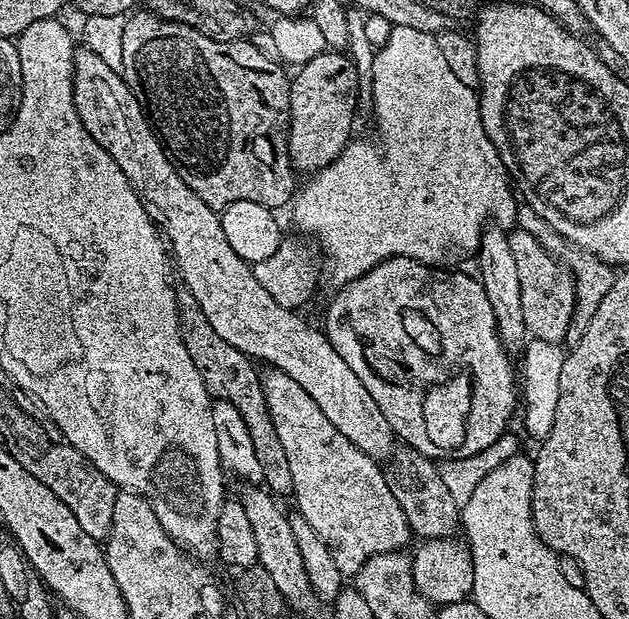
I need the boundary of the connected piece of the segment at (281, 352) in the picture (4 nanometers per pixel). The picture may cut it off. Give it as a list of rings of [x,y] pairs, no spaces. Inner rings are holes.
[[[85,47],[79,48],[74,54],[74,106],[88,135],[92,135],[92,139],[96,139],[96,143],[100,143],[100,147],[104,147],[104,151],[108,151],[108,155],[112,155],[112,159],[120,163],[120,171],[128,175],[128,183],[132,183],[144,211],[148,211],[168,242],[177,276],[178,273],[182,276],[181,284],[192,291],[196,303],[200,303],[200,311],[204,311],[216,335],[220,335],[224,343],[232,343],[232,347],[236,347],[236,351],[240,351],[245,357],[258,363],[267,361],[275,370],[292,375],[292,379],[296,379],[296,383],[300,383],[300,387],[304,387],[304,391],[308,391],[308,395],[316,399],[316,407],[324,411],[332,427],[336,427],[336,431],[340,431],[344,439],[356,443],[356,447],[360,447],[360,451],[364,451],[364,455],[368,455],[373,461],[385,462],[396,448],[396,438],[388,419],[384,419],[384,411],[376,407],[376,399],[368,395],[364,383],[360,383],[352,367],[348,367],[348,363],[340,359],[340,351],[332,347],[319,326],[317,329],[316,326],[309,325],[304,318],[298,317],[302,315],[295,310],[280,307],[280,303],[276,303],[276,299],[272,299],[272,295],[268,295],[268,291],[260,287],[253,268],[244,259],[240,259],[240,255],[236,255],[236,251],[232,251],[228,244],[219,210],[208,207],[208,203],[204,203],[204,199],[200,199],[200,195],[196,195],[196,191],[192,191],[192,187],[188,187],[188,183],[184,183],[184,179],[176,175],[176,167],[172,167],[162,142],[158,140],[158,134],[146,120],[146,113],[132,95],[121,72],[108,67],[108,63],[100,59],[100,55],[92,55],[92,51]]]

